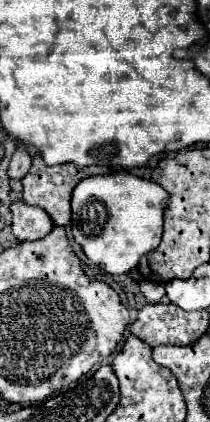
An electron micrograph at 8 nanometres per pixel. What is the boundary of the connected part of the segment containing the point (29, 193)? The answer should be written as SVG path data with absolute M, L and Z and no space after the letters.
M36 154L32 158L32 166L30 172L22 178L24 184L24 202L32 204L32 206L40 206L44 208L50 218L54 220L56 226L66 226L70 222L70 198L72 198L72 190L76 188L76 184L88 176L94 176L96 170L100 170L100 174L110 174L112 170L106 166L90 166L90 168L78 168L72 164L60 164L60 166L46 166L44 160L40 158L40 154Z

